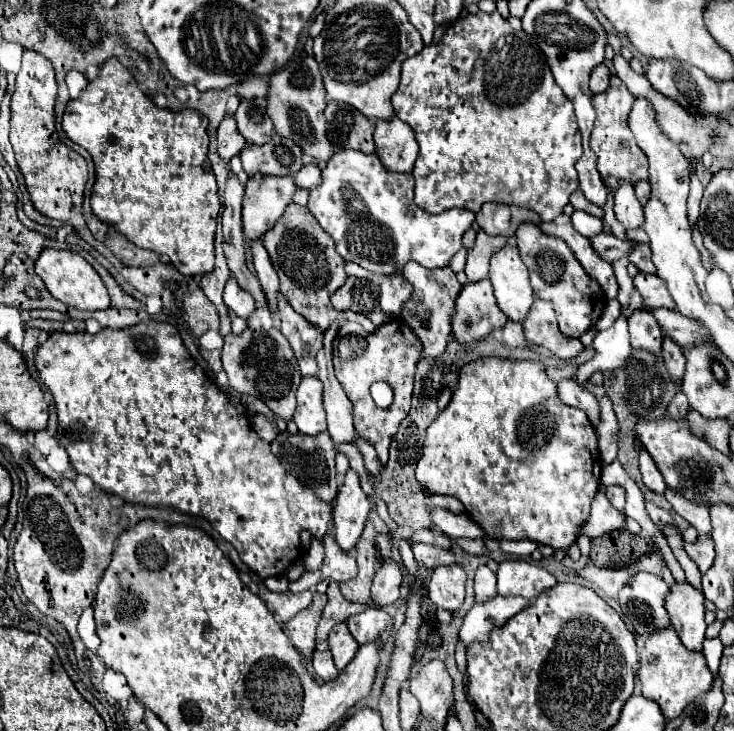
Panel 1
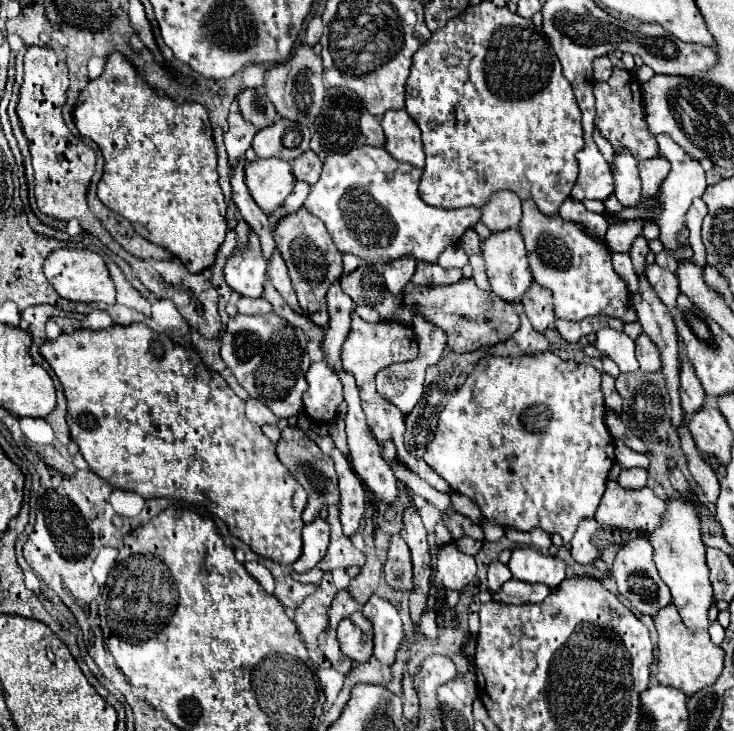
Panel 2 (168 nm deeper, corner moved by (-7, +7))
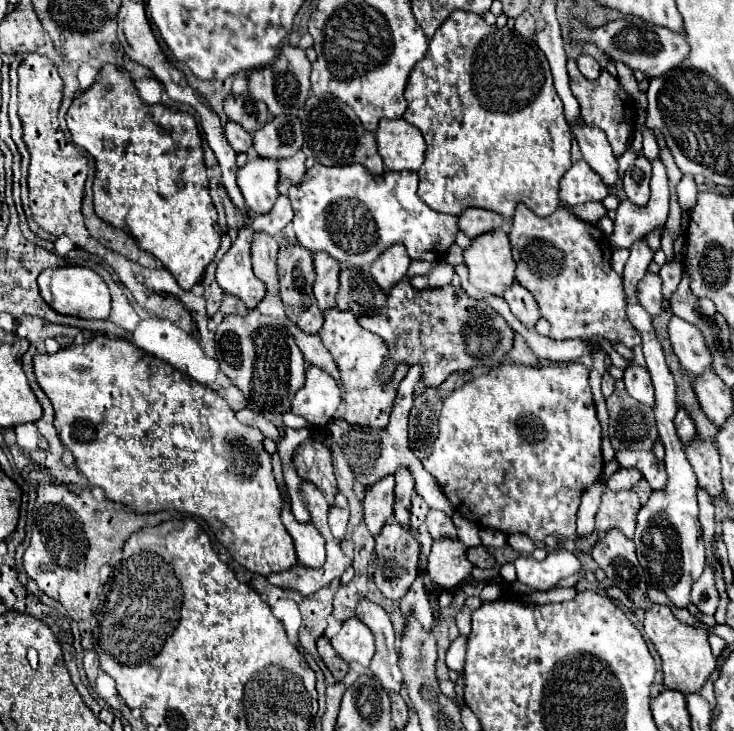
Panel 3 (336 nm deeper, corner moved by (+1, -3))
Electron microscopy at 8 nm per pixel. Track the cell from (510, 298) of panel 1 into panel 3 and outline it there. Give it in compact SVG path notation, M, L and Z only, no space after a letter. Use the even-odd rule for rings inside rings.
M500 228L480 234L464 250L468 280L480 290L502 296L514 284L516 262L510 254L508 234Z

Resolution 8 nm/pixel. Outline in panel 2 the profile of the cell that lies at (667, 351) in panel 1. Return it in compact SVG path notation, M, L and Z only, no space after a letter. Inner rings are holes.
M680 358L680 400L686 414L692 414L692 410L698 410L704 404L704 390L700 390L700 380L688 358Z

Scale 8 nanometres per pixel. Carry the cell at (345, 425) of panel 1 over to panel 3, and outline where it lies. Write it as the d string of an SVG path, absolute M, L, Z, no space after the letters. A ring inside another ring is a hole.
M314 252L314 270L316 270L316 282L314 282L314 294L320 304L320 310L334 308L336 306L336 292L338 292L338 274L340 264L332 260L332 256L324 252Z

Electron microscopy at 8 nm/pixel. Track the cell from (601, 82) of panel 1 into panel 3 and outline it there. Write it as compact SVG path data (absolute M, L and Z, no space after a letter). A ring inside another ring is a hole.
M580 54L576 62L578 62L578 70L580 70L588 80L596 80L596 76L600 76L600 66L598 66L598 62L596 62L592 56Z

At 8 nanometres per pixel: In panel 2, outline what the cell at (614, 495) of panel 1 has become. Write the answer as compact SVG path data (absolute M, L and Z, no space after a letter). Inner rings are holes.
M624 468L620 472L618 484L624 488L630 488L630 490L638 490L638 488L646 486L646 478L648 478L648 474L644 468Z

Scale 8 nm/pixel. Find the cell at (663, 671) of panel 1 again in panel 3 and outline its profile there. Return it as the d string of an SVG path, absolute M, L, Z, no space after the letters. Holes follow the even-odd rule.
M652 604L644 614L644 632L656 646L660 658L662 658L662 672L664 672L664 684L670 690L678 690L682 694L698 692L700 686L710 678L710 674L716 668L716 658L710 652L708 644L708 630L694 628L688 624L682 624L674 618L672 610L662 604Z

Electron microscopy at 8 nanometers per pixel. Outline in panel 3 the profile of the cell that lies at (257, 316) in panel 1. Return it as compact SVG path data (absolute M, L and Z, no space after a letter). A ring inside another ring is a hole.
M224 294L224 300L220 304L220 312L222 314L246 314L248 308L244 306L244 302L234 296L234 294Z

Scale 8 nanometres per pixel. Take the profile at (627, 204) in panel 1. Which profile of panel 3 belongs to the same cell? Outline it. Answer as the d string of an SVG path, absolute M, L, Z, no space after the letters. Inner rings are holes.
M570 124L578 140L584 160L602 176L602 180L612 188L618 180L618 160L612 154L612 148L600 128L588 124Z

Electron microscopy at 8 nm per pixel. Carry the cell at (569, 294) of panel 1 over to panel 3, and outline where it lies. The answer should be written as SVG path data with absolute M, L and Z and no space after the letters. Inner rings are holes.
M524 204L516 206L512 230L510 230L510 244L512 256L516 262L516 280L534 296L538 302L540 314L550 322L550 336L552 340L590 340L590 338L604 338L610 344L624 344L628 348L636 348L642 338L626 314L626 294L622 286L622 278L612 270L610 256L612 248L608 236L596 226L580 220L566 204L560 204L554 214L540 218Z

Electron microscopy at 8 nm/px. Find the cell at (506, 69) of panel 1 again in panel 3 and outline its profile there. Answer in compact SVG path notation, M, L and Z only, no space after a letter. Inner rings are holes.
M456 10L456 12L452 12L444 20L444 24L432 36L426 56L412 68L410 78L408 78L408 84L406 84L404 98L408 102L408 108L404 112L404 120L410 122L412 126L416 126L422 132L426 144L428 144L428 148L426 148L426 160L424 160L424 164L418 170L418 176L420 176L420 188L418 188L418 192L420 192L420 198L432 210L458 216L462 210L474 206L474 208L492 210L492 212L498 212L498 214L502 214L506 218L512 218L514 216L514 208L516 208L516 204L520 200L524 200L524 204L532 212L536 212L538 216L550 216L558 208L558 204L560 204L560 198L558 198L558 182L564 176L564 172L570 168L570 142L572 142L572 132L570 132L570 126L568 126L568 122L564 118L564 112L562 112L562 100L558 98L558 94L554 90L554 82L552 82L552 72L550 72L550 66L548 66L548 60L546 60L544 52L540 52L538 46L532 40L516 38L516 34L506 34L504 36L504 34L500 34L500 30L496 26L488 26L482 20L482 16L476 16L474 12Z

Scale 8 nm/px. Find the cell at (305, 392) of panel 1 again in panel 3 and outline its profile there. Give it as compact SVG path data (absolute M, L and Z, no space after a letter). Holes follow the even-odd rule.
M308 366L306 382L292 400L292 412L306 418L312 426L324 426L332 420L342 402L336 380L322 368Z

